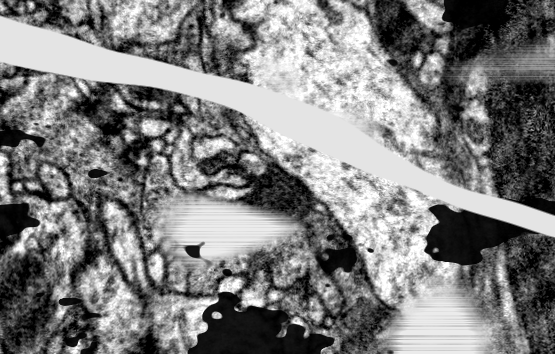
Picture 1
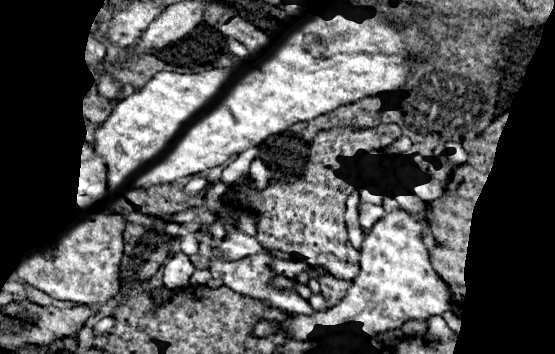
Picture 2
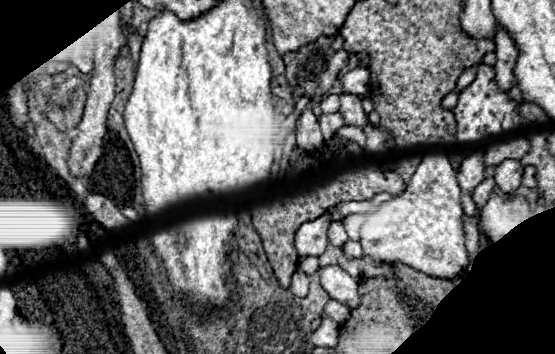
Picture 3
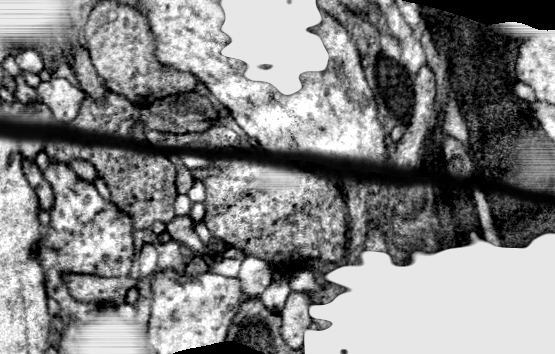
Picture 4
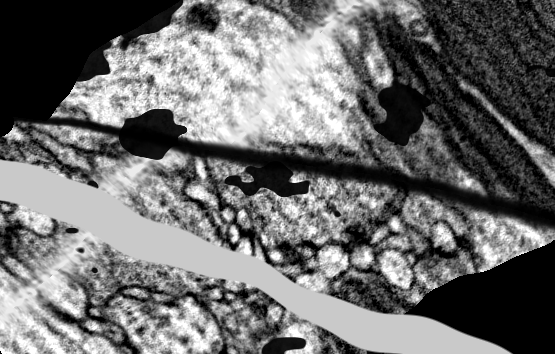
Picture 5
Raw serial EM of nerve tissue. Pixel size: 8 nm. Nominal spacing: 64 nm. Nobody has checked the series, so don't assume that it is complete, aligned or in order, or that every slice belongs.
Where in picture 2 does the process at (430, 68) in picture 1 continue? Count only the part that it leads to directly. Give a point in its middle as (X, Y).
(251, 36)

